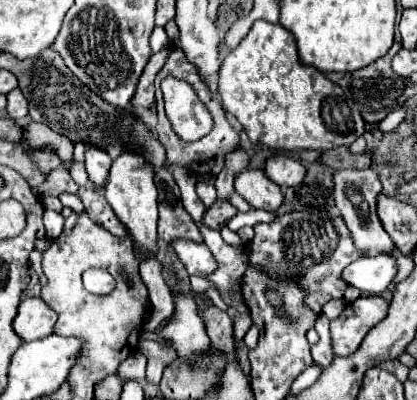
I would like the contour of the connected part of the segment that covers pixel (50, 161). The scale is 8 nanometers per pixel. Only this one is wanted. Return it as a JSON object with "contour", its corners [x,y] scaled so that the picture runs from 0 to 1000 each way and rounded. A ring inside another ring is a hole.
{"contour":[[[79,373],[74,398],[89,413],[89,423],[98,423],[98,433],[118,433],[118,428],[137,423],[141,413],[156,413],[161,423],[170,423],[170,413],[175,413],[175,398],[170,403],[146,403],[146,393],[122,373]]]}

